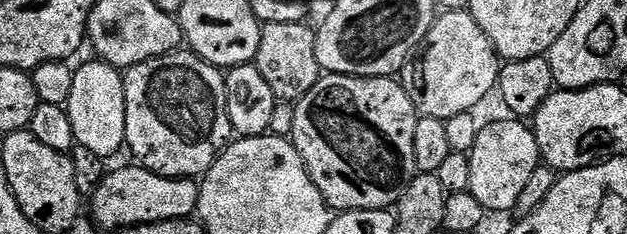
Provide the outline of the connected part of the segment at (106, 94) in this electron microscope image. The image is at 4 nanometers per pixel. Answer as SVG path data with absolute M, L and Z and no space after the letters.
M91 58L88 64L78 65L73 78L73 91L66 102L67 117L73 126L75 143L104 158L124 151L125 134L125 86L124 73L111 64L104 64L98 58Z

